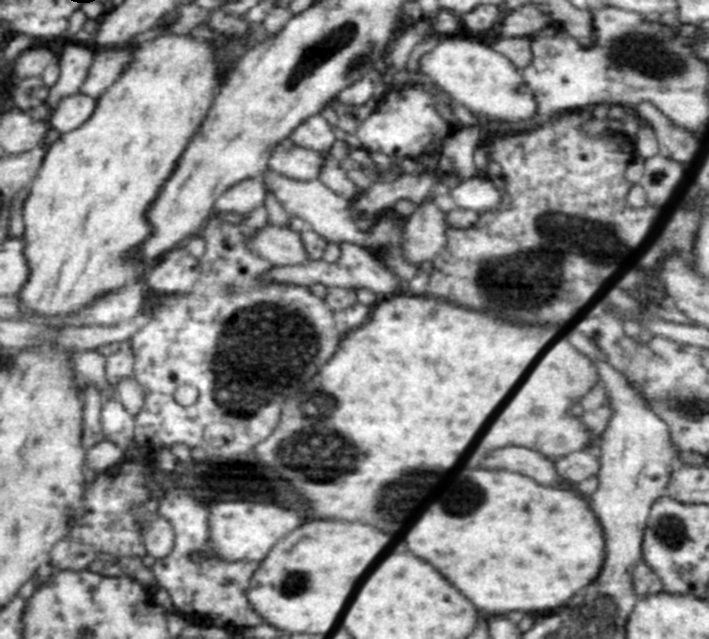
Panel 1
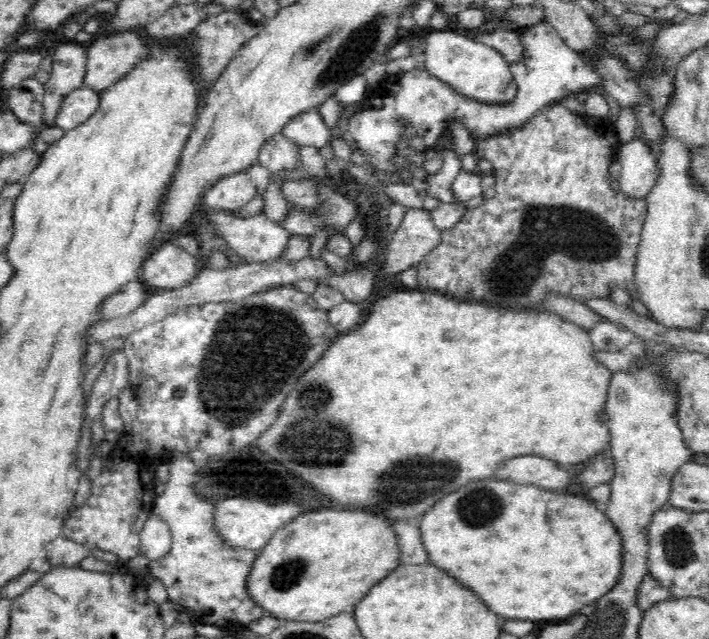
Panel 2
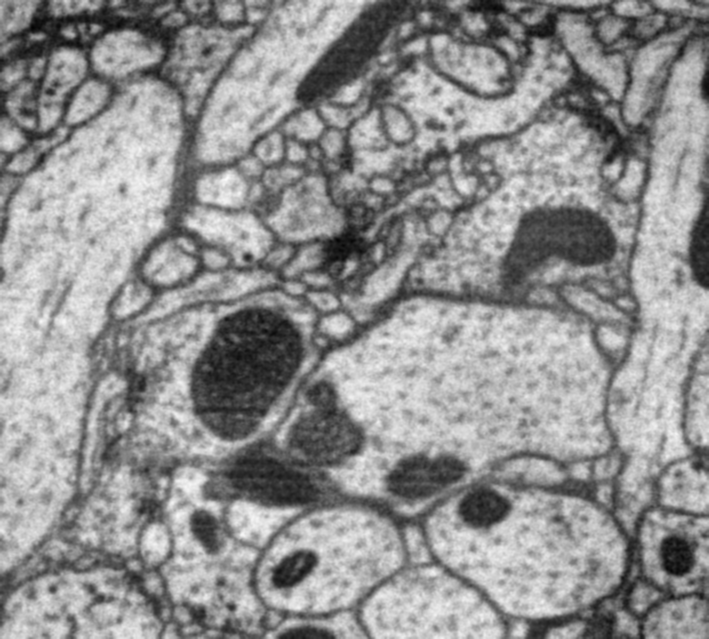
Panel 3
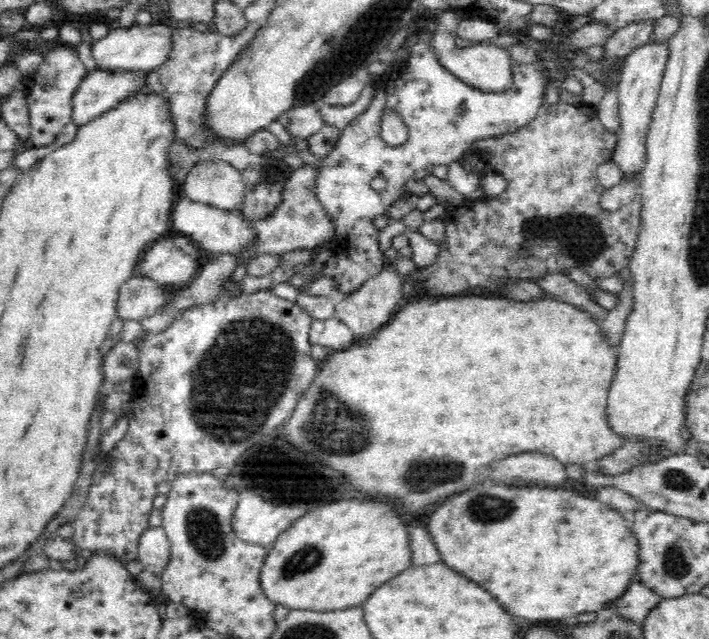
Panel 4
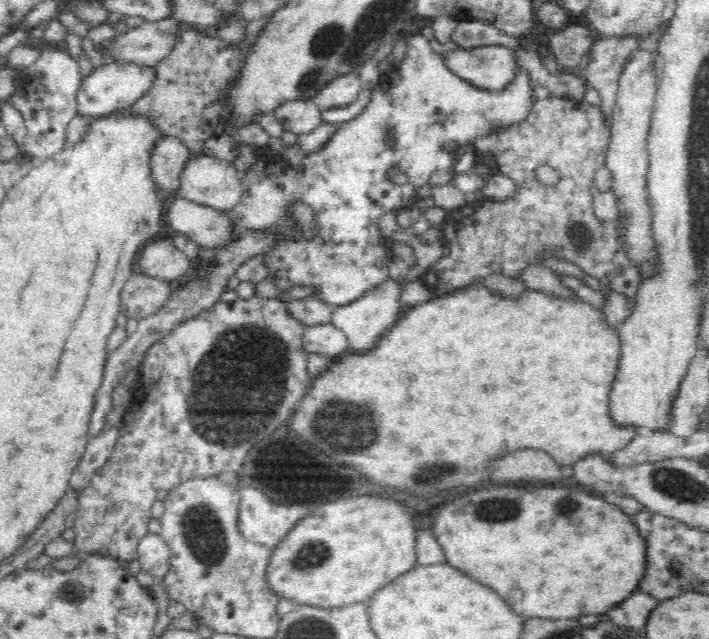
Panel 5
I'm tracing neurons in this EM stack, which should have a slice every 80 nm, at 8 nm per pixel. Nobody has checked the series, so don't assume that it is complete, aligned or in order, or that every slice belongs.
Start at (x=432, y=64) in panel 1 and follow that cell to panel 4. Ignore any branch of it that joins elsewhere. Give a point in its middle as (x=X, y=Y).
(x=490, y=68)

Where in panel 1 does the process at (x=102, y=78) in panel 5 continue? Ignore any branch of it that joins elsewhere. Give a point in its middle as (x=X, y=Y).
(x=72, y=115)

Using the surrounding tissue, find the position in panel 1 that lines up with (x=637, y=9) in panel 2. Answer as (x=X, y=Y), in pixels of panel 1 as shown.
(x=652, y=19)

